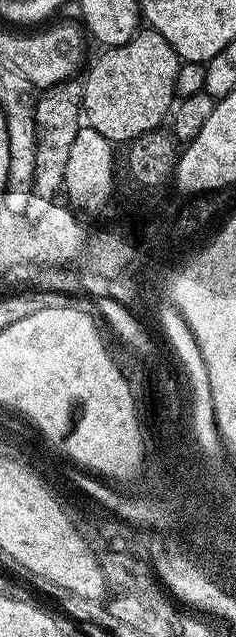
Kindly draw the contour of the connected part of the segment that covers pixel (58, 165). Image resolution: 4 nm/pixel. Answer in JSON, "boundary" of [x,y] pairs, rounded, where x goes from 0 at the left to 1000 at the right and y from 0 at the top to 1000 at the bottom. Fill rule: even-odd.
{"boundary":[[[305,124],[195,141],[153,162],[148,212],[148,283],[140,303],[153,311],[216,309],[271,295],[267,276],[280,256],[292,254],[292,237],[305,235],[314,214],[343,198],[352,168],[347,126]]]}

